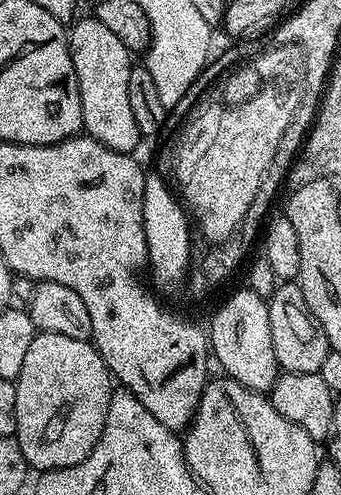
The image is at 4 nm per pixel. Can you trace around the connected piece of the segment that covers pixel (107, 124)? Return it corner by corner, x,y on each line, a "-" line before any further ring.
88,16
81,22
73,21
70,26
68,35
68,47
72,53
74,60
74,76
78,76
78,92
80,93
80,103
82,104
82,127
83,133
87,137
98,140
106,148
110,148
114,152
122,152
123,154
132,154
135,146
142,141
142,135
138,124
134,124
134,112
130,108
130,72
134,65
133,51
126,48
126,44
122,44
122,40
118,40
118,36
114,36
114,32
110,32
110,28
105,28
95,16

